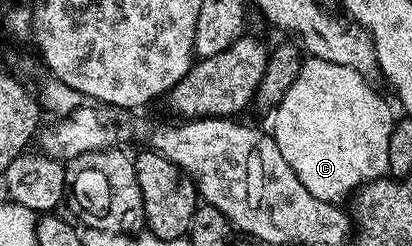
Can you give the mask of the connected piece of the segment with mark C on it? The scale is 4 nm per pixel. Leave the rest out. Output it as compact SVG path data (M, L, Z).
M308 56L301 61L294 84L290 84L286 96L271 115L270 133L278 144L278 152L294 168L298 180L306 184L306 192L318 200L339 203L340 198L347 199L361 184L387 175L387 148L396 116L375 90L354 68Z

